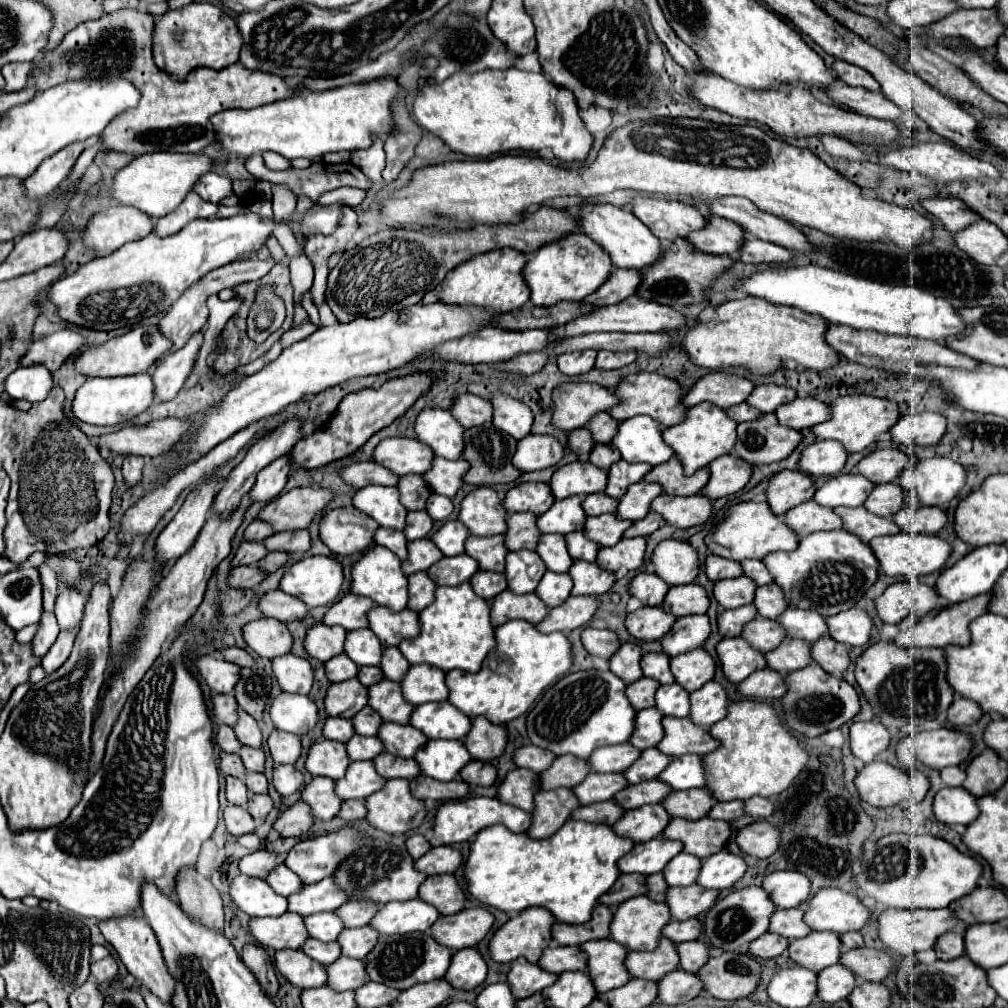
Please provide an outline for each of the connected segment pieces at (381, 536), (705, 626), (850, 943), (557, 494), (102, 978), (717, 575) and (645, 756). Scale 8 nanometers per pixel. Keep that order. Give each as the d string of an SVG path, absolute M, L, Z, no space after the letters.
M378 528L378 530L374 532L374 544L380 544L380 546L392 550L400 560L406 558L406 544L408 544L408 540L406 540L404 534L398 532L398 530Z
M684 616L678 618L670 632L660 640L662 642L662 652L670 658L684 654L688 650L700 648L710 634L710 622L708 616Z
M846 932L846 934L840 934L840 942L844 948L858 948L858 946L864 946L864 940L860 936L860 932Z
M572 462L562 468L558 468L552 474L550 490L556 500L562 500L566 496L586 496L594 492L604 492L606 488L608 472L602 468L594 468L590 462Z
M108 956L104 960L98 960L98 962L92 962L92 966L90 966L90 976L98 984L106 984L106 982L114 980L116 972L118 972L118 966L116 966L116 962L114 962L112 956Z
M708 554L704 560L704 572L712 582L724 580L724 578L738 578L742 576L742 566L738 562L730 562L724 558L718 558L714 554Z
M648 748L642 750L638 760L632 766L628 766L622 774L630 784L640 784L644 780L656 778L668 764L670 764L670 756L658 752L656 748Z

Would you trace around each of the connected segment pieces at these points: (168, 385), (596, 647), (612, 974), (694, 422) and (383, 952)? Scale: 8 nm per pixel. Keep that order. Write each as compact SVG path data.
M202 330L194 332L184 348L180 348L174 354L168 354L166 358L162 358L162 364L156 366L152 374L156 388L156 402L168 402L182 390L186 378L194 368L196 356L202 348L202 340L204 332Z
M586 628L582 632L582 644L592 656L600 656L604 660L608 660L614 654L614 650L618 650L618 646L620 646L618 636L608 628L604 628L604 630Z
M590 940L580 950L588 956L588 976L596 988L596 992L608 992L624 986L630 976L626 976L626 968L622 966L622 958L626 958L628 950L618 946L614 940Z
M698 404L686 410L686 418L670 428L662 430L662 438L674 450L684 468L684 476L694 474L698 468L708 466L714 458L730 454L736 438L736 422L726 418L726 412L714 404Z
M410 932L408 936L402 934L380 936L376 946L364 958L364 962L370 980L392 986L396 990L406 990L418 982L442 978L450 966L450 958L452 952L446 950L446 946L438 946L438 942L430 938L430 932Z

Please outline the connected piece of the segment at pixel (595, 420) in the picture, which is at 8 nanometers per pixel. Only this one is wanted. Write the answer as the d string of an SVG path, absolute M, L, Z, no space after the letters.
M608 412L594 414L588 422L588 430L590 430L594 442L600 442L600 444L610 444L610 438L614 436L616 428L618 428L618 420L610 418Z

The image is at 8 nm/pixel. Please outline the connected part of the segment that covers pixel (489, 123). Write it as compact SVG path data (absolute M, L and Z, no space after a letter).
M486 70L478 74L454 74L444 82L428 82L412 104L414 120L430 134L442 138L454 152L462 152L470 158L490 158L494 154L506 154L508 150L540 152L550 148L560 162L584 162L594 136L582 124L574 94L566 88L558 88L544 74L532 74L524 70Z

